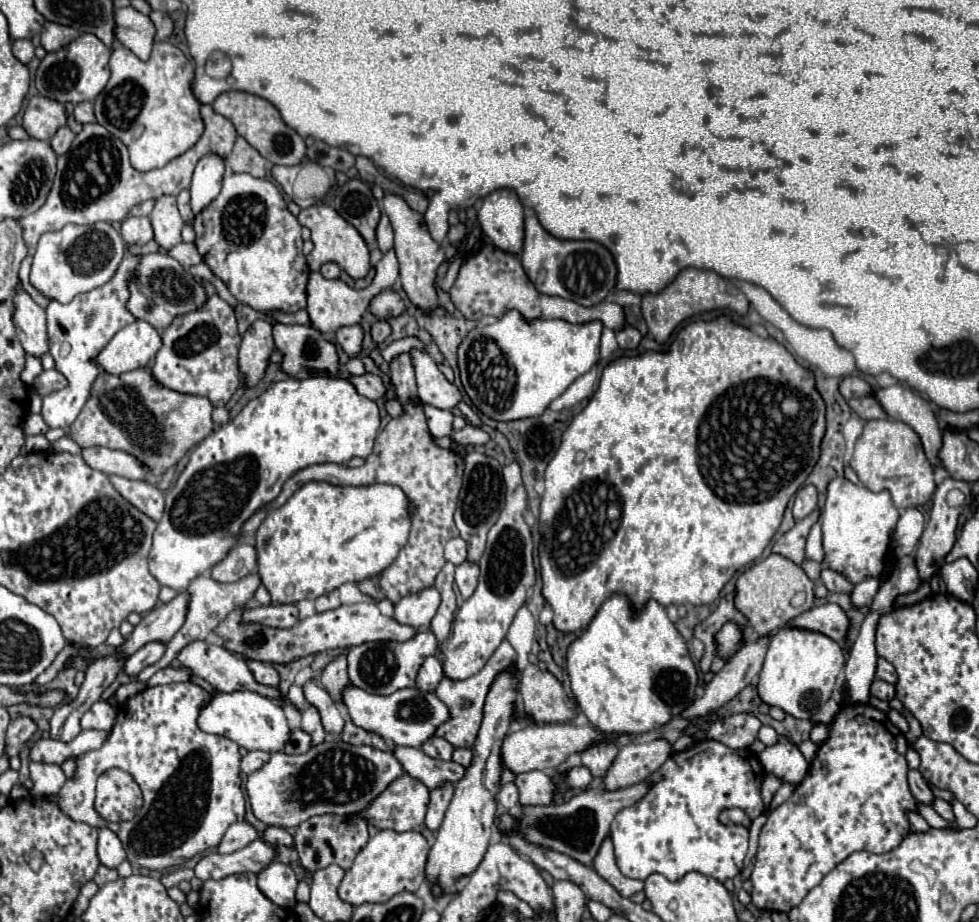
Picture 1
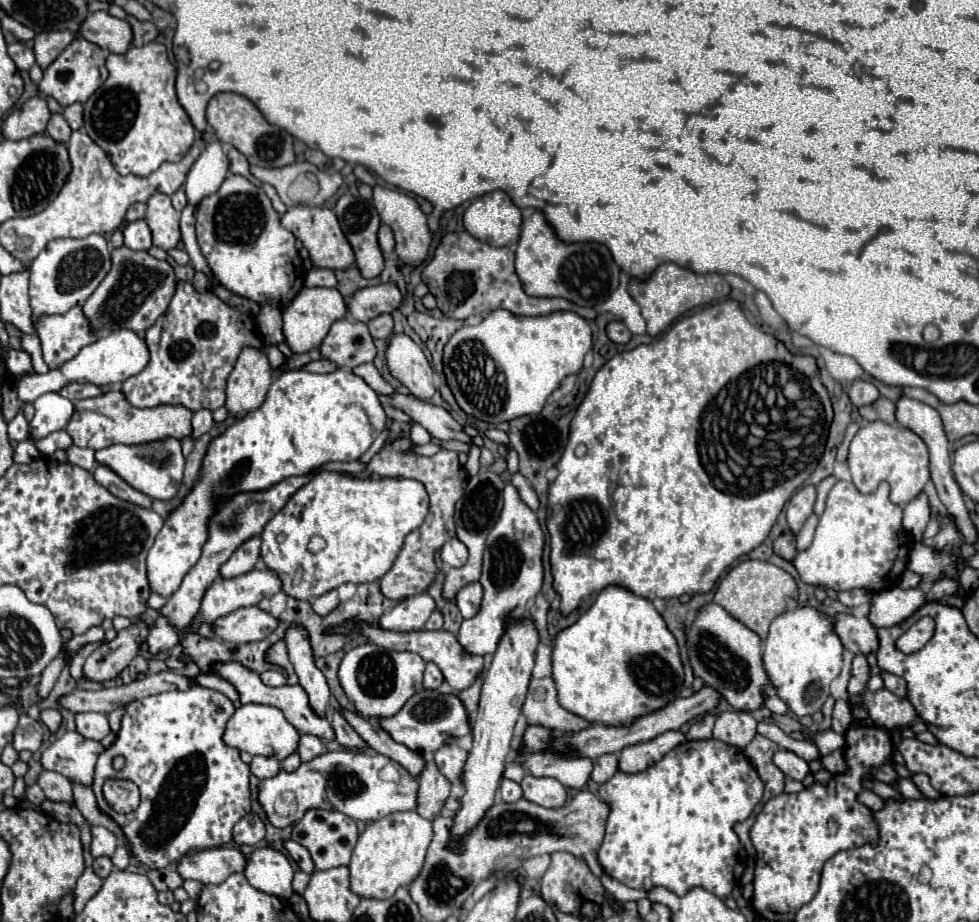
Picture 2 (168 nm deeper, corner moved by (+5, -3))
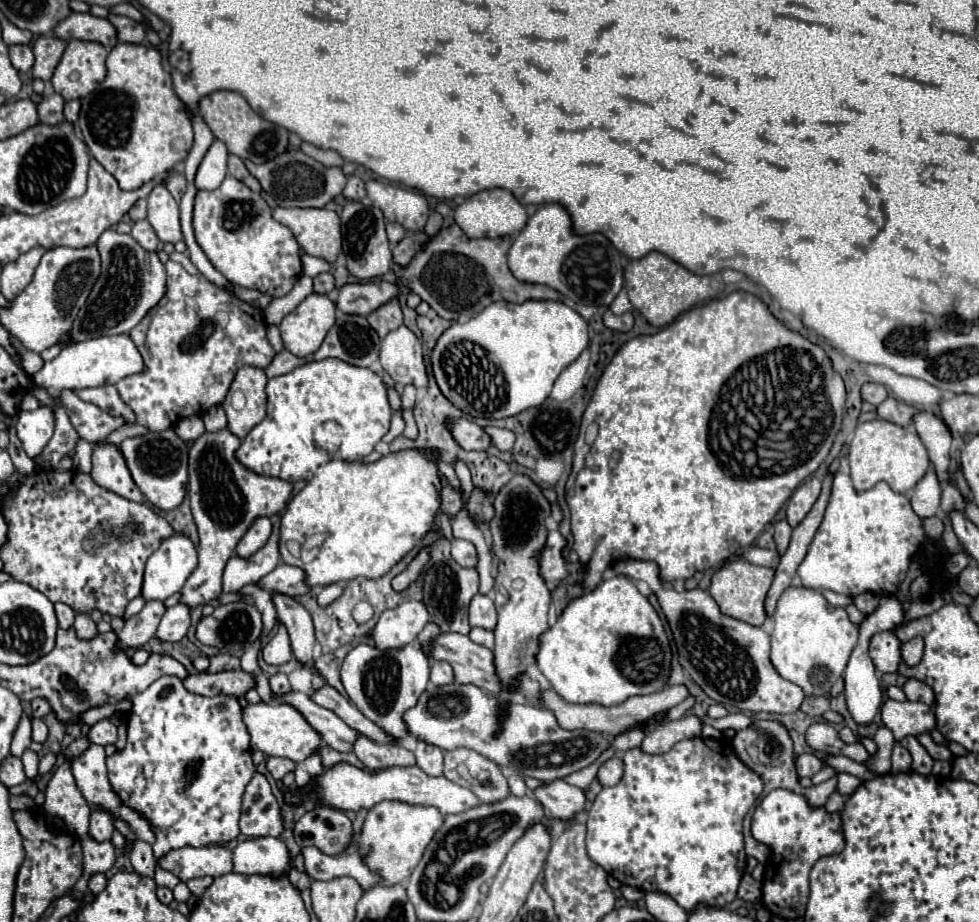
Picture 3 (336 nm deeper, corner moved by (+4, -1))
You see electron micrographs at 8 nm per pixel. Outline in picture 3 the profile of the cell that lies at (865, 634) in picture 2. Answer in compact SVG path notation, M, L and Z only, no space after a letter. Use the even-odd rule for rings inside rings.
M892 631L878 633L872 637L870 657L880 673L896 673L898 671L898 665L902 661L900 645L902 645L902 641Z

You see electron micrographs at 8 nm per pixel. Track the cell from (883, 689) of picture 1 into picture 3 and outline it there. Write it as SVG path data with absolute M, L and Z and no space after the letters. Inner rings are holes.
M888 699L882 705L882 721L894 733L896 741L902 741L906 735L922 735L936 729L934 709L920 701L892 701Z

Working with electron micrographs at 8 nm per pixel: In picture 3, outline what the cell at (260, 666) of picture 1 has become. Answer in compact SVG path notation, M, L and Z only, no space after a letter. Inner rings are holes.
M276 673L270 677L270 687L274 691L274 695L284 695L286 691L290 691L290 683L288 677L284 673Z

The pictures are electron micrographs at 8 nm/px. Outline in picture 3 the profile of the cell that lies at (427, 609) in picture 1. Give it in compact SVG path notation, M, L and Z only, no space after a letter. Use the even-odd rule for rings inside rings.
M406 601L394 609L386 609L376 627L374 643L378 649L402 649L412 643L428 623L428 611L422 601Z

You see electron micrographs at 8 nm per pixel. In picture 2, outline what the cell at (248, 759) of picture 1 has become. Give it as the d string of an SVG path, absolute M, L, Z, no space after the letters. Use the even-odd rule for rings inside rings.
M253 757L249 767L251 767L251 773L255 777L259 777L259 779L273 777L281 769L281 765L279 765L279 761L275 757Z

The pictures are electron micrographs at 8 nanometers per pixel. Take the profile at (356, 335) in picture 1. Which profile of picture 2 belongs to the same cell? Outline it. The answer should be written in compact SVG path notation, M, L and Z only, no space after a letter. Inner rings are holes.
M339 319L333 323L329 335L321 343L321 353L341 369L353 369L375 359L375 345L365 323Z

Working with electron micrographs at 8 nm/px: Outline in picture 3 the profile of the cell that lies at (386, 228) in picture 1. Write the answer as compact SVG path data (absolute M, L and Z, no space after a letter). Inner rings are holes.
M388 223L388 225L386 225L386 231L388 231L390 243L402 241L402 239L404 239L404 233L406 233L406 229L404 229L400 223Z

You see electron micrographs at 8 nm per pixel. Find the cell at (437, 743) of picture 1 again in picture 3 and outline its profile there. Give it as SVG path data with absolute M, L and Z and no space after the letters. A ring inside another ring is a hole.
M472 749L446 751L444 777L470 789L482 803L498 803L498 799L510 797L508 781L500 767Z

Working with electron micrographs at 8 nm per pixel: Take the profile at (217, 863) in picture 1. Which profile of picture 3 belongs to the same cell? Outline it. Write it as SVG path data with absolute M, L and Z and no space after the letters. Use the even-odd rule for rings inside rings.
M222 845L180 847L162 855L158 865L174 873L180 881L190 881L204 875L220 877L232 871L232 851Z

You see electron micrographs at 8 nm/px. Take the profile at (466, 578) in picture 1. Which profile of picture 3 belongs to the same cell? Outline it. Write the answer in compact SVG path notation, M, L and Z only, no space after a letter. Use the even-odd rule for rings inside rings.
M476 595L470 603L470 625L482 627L482 629L494 629L496 627L496 607L494 601L486 595Z

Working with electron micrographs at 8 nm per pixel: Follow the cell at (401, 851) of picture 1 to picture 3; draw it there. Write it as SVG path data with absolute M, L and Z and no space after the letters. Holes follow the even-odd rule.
M382 801L368 809L358 843L360 851L366 855L364 861L368 867L380 871L382 885L390 887L406 881L412 875L430 839L436 835L438 827L442 827L442 819L444 817L436 807L418 807L402 801Z

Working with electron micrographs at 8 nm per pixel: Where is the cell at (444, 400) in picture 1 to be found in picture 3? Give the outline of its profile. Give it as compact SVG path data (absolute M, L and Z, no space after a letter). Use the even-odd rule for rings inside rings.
M406 325L390 331L384 337L380 363L396 383L400 385L412 383L414 387L428 387L422 343Z

